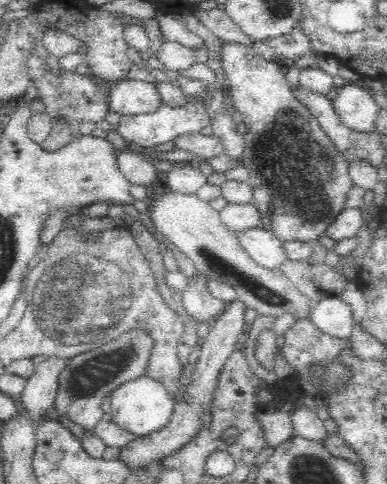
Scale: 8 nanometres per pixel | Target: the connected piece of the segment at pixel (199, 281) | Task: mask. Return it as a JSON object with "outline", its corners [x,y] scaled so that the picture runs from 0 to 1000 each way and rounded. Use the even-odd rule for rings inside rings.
{"outline":[[[514,564],[499,579],[486,579],[483,591],[473,599],[470,626],[494,659],[501,663],[553,663],[584,634],[587,624],[563,618],[537,601],[535,568]]]}

